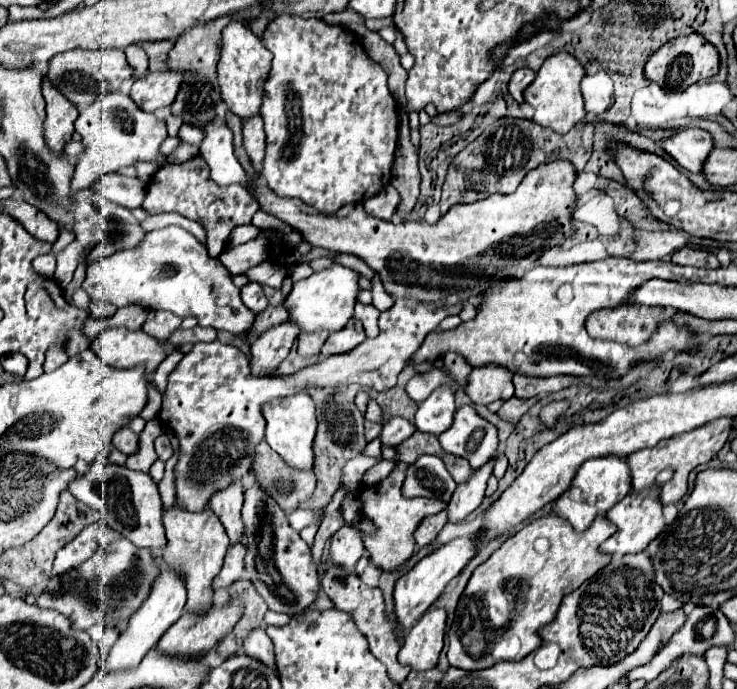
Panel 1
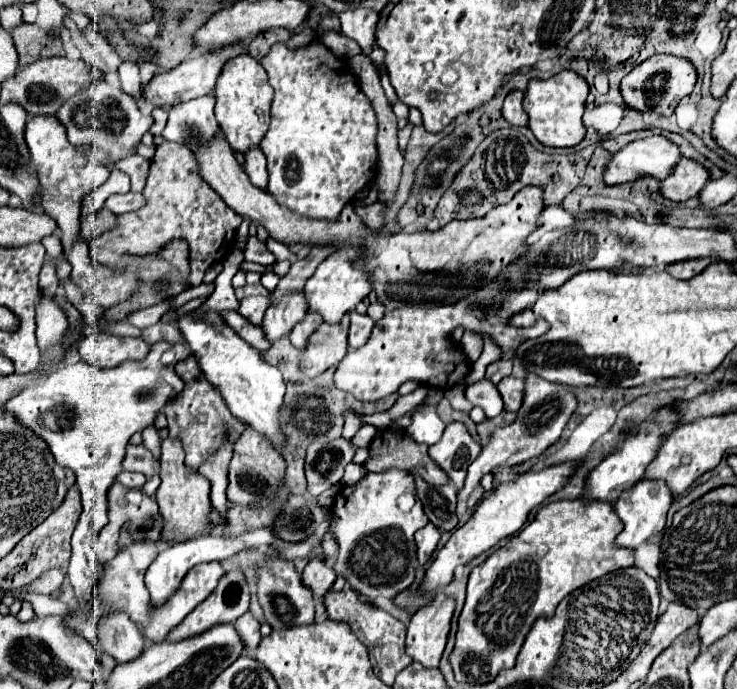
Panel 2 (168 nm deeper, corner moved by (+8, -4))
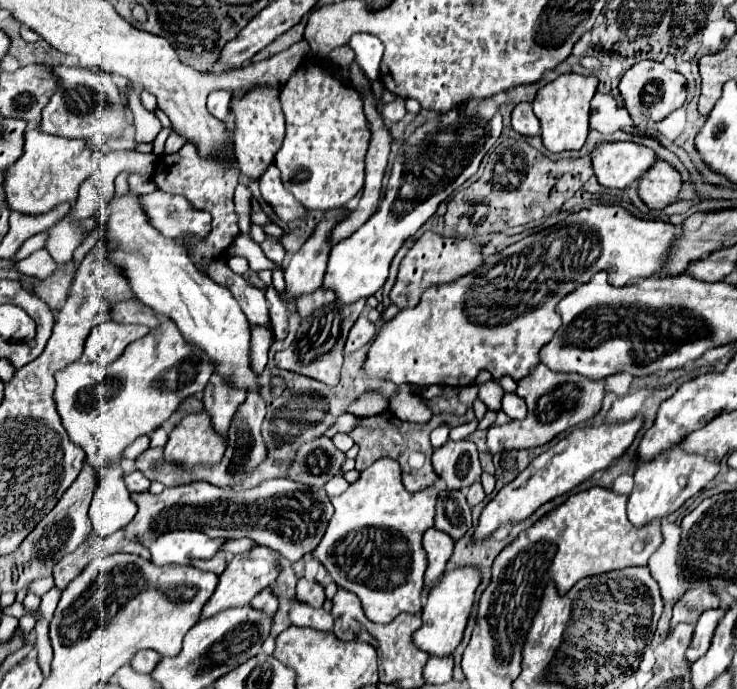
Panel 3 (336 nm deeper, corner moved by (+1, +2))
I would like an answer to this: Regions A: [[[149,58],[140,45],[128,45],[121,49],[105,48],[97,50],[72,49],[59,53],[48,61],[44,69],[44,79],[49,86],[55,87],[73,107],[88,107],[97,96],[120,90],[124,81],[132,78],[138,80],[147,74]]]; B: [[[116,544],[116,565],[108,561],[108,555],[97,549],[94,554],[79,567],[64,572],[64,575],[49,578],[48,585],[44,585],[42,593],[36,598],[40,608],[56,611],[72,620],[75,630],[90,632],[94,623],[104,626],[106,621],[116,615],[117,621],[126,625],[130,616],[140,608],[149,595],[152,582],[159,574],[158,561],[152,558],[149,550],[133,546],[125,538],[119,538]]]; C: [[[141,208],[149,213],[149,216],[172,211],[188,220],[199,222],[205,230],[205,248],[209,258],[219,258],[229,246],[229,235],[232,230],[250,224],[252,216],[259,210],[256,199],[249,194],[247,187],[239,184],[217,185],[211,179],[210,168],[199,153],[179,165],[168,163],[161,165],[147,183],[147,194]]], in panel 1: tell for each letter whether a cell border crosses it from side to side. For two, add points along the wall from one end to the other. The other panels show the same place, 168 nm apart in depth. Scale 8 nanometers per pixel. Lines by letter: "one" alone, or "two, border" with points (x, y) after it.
A: two, border (123, 49), (125, 60), (132, 70), (131, 77)
B: one
C: one

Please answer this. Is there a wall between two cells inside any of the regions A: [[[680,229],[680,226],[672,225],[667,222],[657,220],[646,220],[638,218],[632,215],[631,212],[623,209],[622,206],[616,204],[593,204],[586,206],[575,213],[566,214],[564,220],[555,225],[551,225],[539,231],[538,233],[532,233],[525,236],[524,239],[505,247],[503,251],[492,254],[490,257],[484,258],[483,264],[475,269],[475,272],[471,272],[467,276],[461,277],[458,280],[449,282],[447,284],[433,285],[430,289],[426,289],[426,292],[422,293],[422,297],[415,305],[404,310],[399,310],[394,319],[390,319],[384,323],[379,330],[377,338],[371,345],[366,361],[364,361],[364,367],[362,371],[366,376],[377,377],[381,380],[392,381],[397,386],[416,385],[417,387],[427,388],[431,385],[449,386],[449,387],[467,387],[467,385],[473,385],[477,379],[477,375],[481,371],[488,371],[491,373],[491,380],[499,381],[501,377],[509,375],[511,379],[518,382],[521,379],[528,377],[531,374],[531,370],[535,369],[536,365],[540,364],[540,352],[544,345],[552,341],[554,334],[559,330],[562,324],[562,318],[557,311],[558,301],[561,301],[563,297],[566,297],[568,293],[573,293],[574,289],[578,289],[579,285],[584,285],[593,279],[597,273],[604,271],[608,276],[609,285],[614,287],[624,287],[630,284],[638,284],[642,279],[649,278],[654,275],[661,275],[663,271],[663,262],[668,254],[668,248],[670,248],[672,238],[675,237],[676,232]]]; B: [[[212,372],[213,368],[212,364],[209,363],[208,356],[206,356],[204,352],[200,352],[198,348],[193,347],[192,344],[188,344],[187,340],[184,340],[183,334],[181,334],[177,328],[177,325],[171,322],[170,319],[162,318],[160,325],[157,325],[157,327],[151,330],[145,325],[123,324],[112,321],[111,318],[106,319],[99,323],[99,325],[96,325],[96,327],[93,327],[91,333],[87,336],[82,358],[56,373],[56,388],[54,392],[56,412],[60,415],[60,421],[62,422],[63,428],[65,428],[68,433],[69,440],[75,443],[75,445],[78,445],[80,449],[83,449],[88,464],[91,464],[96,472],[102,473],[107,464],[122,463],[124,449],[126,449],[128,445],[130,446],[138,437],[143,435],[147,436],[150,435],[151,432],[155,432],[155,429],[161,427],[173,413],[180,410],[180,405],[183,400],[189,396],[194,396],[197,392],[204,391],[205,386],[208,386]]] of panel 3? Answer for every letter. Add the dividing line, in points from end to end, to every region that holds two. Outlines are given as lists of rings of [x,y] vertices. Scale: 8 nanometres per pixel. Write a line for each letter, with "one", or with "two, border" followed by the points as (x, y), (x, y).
A: one
B: two, border (149, 329), (143, 336), (131, 342), (111, 362), (101, 364), (81, 359)

